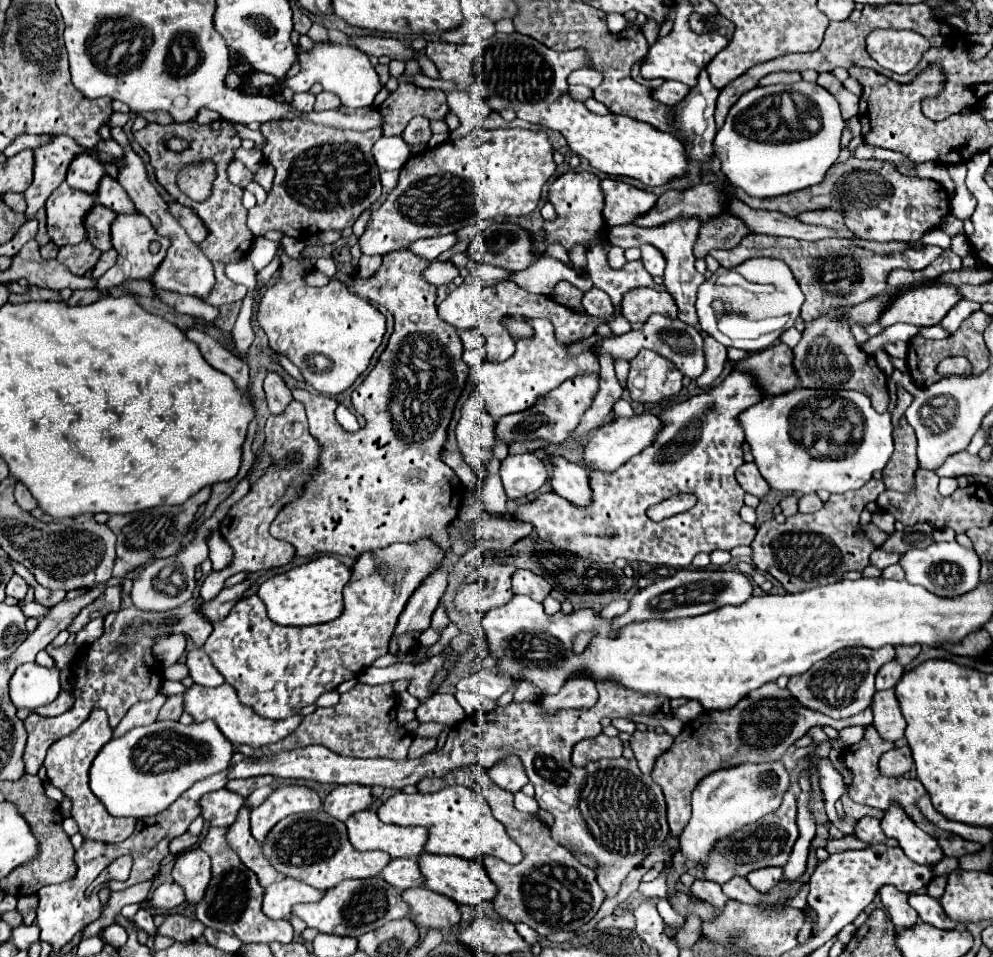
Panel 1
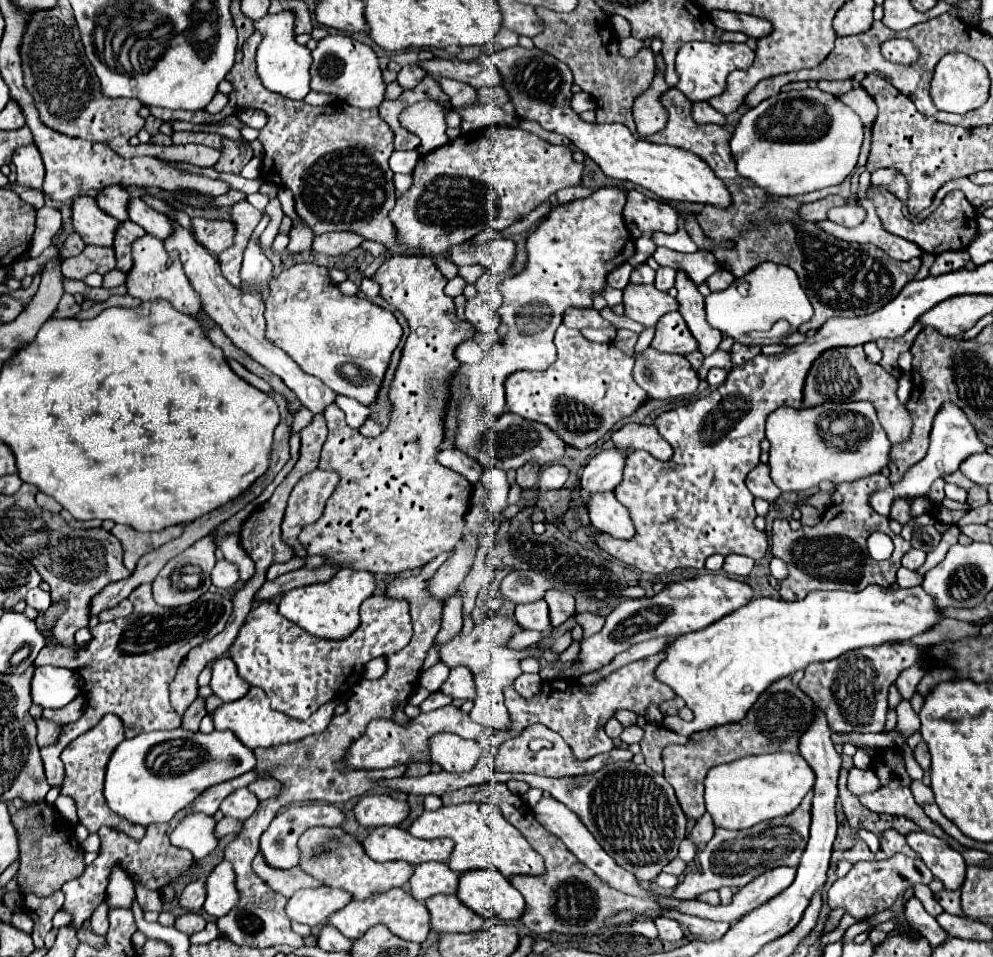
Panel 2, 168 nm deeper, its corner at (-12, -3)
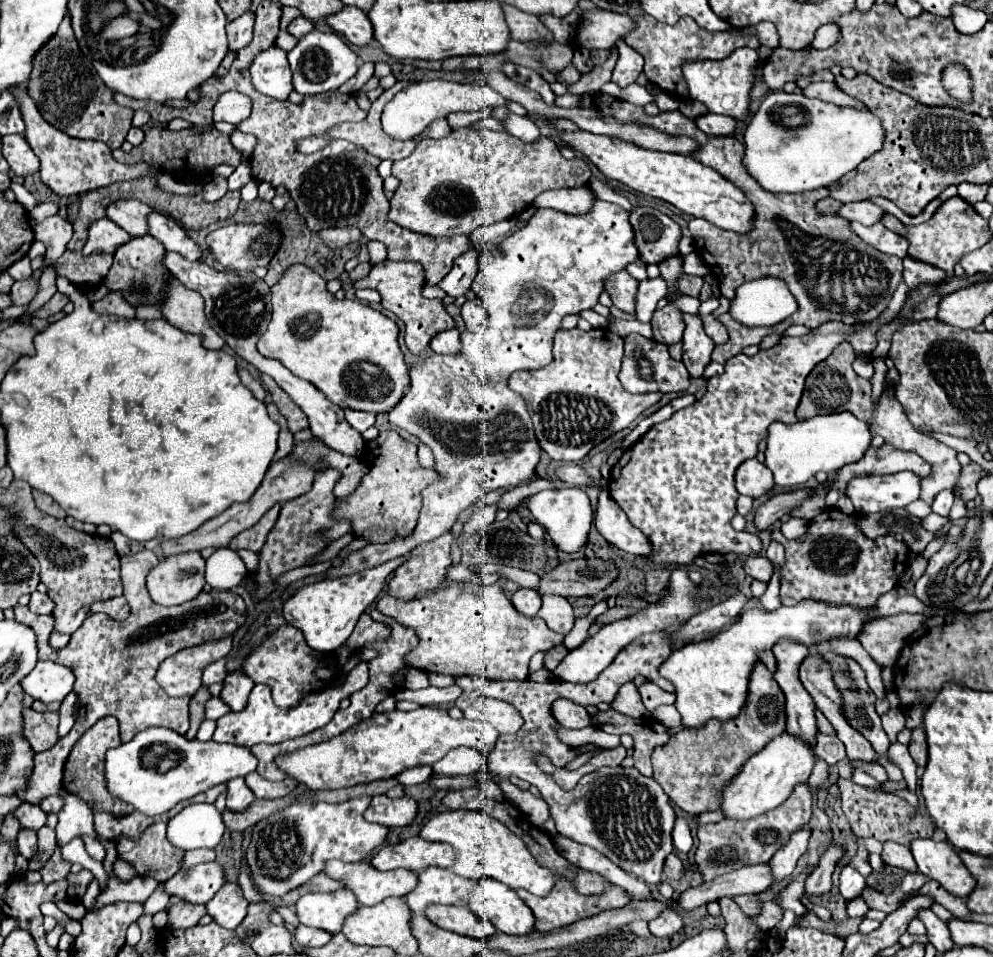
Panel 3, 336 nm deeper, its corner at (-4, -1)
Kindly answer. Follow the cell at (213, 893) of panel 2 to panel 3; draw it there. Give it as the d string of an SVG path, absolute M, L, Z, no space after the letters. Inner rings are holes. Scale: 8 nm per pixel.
M228 882L228 886L224 886L224 890L220 890L220 894L206 904L206 908L216 924L234 930L246 916L248 900L242 896L242 888L238 884Z

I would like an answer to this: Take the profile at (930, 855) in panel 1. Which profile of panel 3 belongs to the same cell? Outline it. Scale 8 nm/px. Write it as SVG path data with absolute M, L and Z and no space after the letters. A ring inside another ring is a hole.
M920 838L912 842L912 854L918 864L918 872L936 880L950 894L968 898L976 886L976 880L962 864L960 856L948 842L936 842L930 838Z

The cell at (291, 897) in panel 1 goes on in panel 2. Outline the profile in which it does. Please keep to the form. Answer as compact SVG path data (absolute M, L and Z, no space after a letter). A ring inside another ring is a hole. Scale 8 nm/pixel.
M320 886L320 888L302 888L298 890L286 904L286 916L292 922L302 922L308 926L316 926L326 922L326 918L344 908L352 896L344 890Z

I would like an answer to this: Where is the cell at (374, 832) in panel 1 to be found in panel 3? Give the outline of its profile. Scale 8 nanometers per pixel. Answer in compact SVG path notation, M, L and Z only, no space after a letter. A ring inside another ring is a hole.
M420 836L408 838L400 844L394 846L384 846L380 852L372 858L372 866L376 870L396 870L396 868L406 868L406 870L424 870L430 866L438 868L450 868L454 864L456 856L452 846L442 844L442 842L428 842Z

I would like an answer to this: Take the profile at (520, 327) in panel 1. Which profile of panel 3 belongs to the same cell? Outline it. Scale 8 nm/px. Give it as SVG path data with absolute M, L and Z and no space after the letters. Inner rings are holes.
M596 200L592 212L582 216L540 208L524 228L504 238L494 250L484 250L480 254L472 290L482 298L488 310L488 330L476 334L478 344L474 360L480 366L478 376L498 382L516 370L536 370L552 362L554 334L560 328L562 318L568 314L580 314L582 310L598 304L598 296L604 290L604 278L638 260L640 254L634 244L634 232L628 216L630 214L626 214L624 208L602 200Z

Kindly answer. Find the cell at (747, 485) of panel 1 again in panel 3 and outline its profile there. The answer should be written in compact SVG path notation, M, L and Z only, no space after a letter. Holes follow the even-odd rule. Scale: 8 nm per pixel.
M756 458L744 460L736 470L736 490L750 498L760 498L774 486L772 472Z

